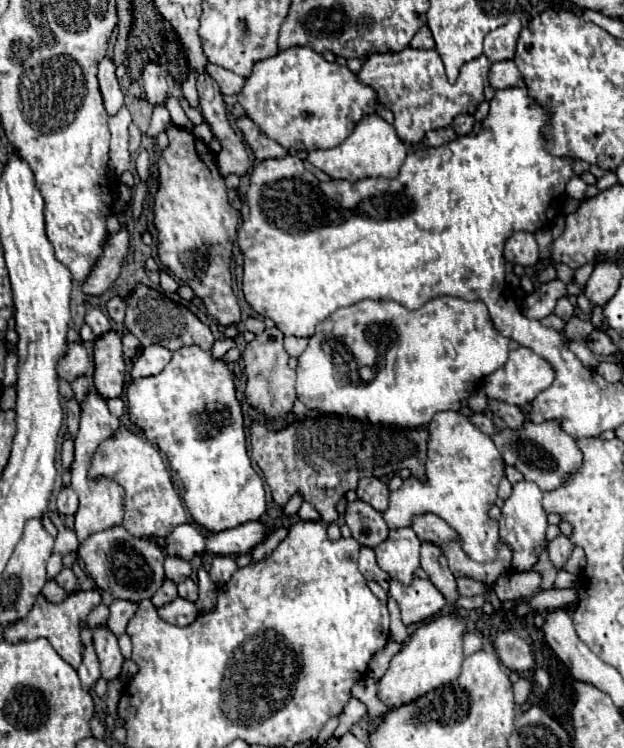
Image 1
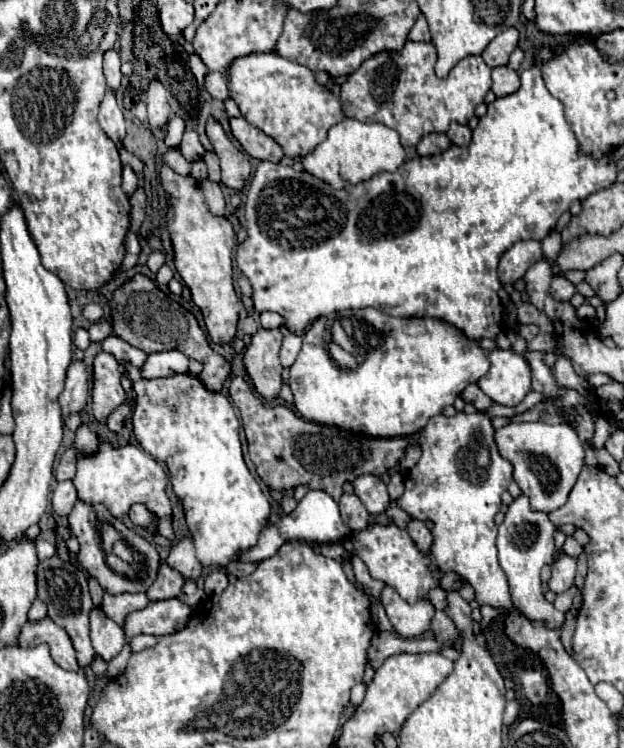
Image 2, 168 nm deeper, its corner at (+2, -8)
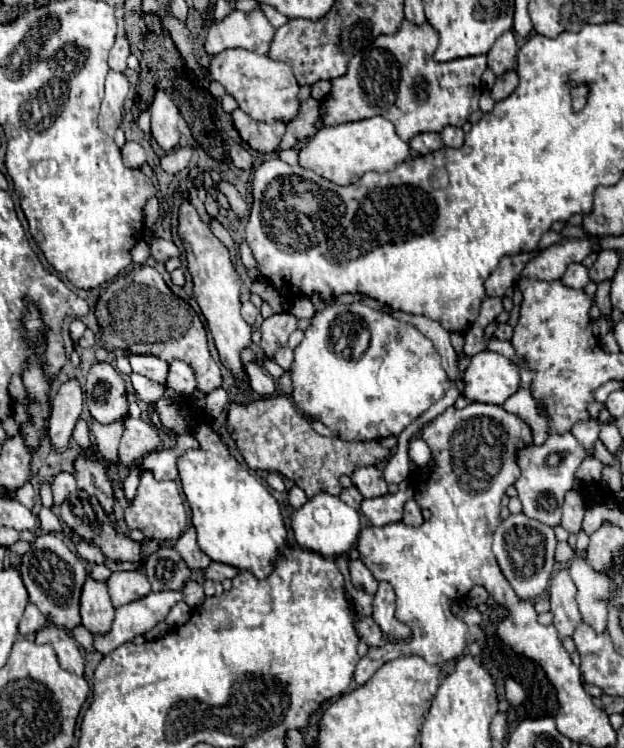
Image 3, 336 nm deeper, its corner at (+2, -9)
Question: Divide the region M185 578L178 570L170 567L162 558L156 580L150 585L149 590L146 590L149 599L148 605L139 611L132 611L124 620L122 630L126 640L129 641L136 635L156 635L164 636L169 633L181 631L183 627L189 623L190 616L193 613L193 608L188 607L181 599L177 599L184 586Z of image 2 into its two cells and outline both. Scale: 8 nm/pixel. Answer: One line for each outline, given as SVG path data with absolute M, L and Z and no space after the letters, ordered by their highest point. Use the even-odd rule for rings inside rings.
M162 558L156 580L146 590L149 602L158 602L162 599L178 598L184 586L185 578L178 570L170 567Z
M176 597L148 602L144 609L129 613L122 630L127 641L140 634L169 635L181 631L189 623L193 610Z

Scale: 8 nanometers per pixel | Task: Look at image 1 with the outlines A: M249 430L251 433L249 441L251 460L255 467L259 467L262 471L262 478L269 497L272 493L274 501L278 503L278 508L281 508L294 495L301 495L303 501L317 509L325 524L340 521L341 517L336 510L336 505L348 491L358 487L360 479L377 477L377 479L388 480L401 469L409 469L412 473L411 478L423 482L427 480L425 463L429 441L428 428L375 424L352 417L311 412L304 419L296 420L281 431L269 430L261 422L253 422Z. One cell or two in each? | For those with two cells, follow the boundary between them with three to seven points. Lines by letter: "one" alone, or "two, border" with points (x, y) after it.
A: one

